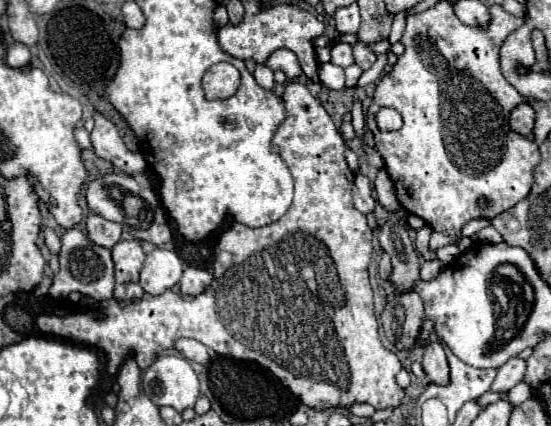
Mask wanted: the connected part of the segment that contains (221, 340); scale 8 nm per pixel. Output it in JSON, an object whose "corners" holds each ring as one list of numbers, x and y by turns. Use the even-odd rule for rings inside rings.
{"corners":[[290,82,281,98,286,108,286,118,272,138,272,148,286,160,292,172,292,206,278,222,262,228,232,224,232,228,220,236,216,252,218,258,224,254,228,260,216,260,214,264,214,278,218,284,212,284,210,290,192,300,166,290,160,296,144,294,140,300,120,308,119,303,112,298,101,302,104,318,96,318,84,312,62,318,40,316,38,328,44,334,76,340,80,344,102,350,107,358,106,369,110,375,118,373,126,354,134,356,138,366,144,370,154,362,158,352,172,348,176,338,186,336,210,346,222,356,254,360,260,366,270,368,270,372,274,372,274,376,278,376,278,380,282,380,282,384,286,384,294,396,298,396,314,410,350,406,354,402,372,404,376,410,398,406,404,396,404,388,396,384,394,376,402,370,402,366,396,354,384,348,378,334,372,288,366,272,372,254,372,230,366,222,366,216,352,206,354,172,344,160,346,144,332,118,306,86],[238,342,240,348,244,346,252,352,240,352]]}

